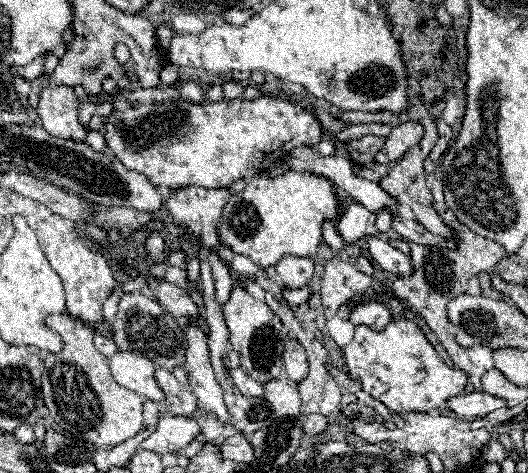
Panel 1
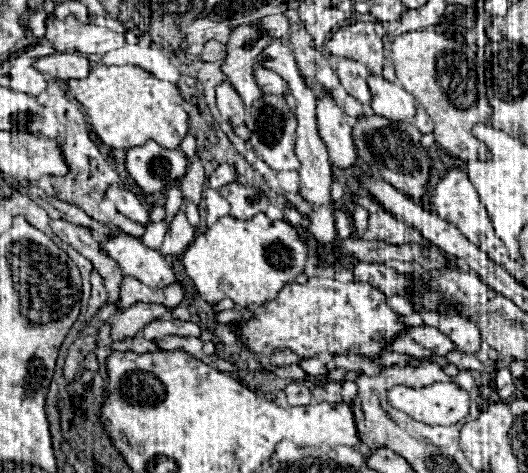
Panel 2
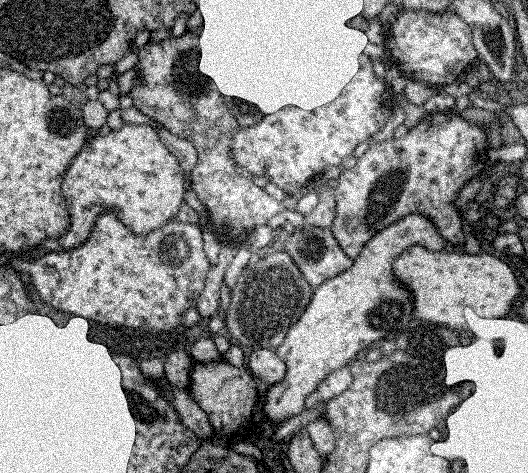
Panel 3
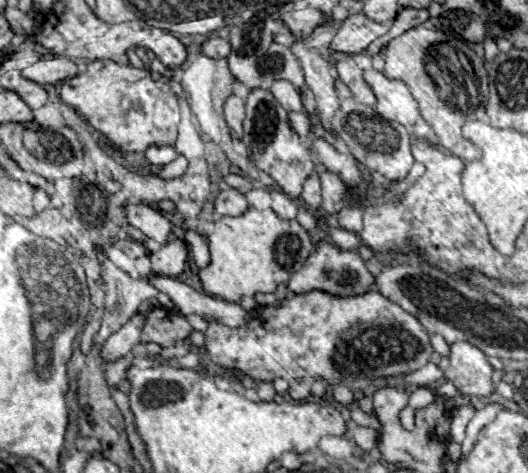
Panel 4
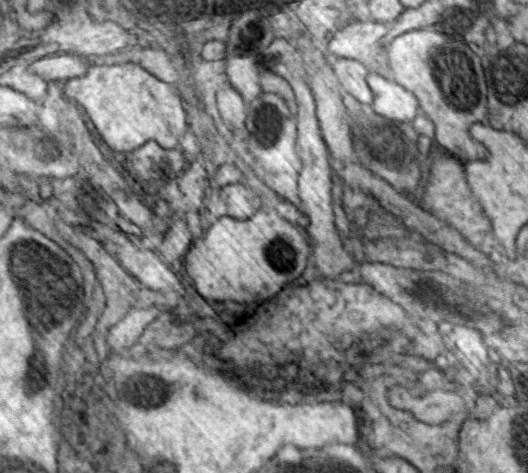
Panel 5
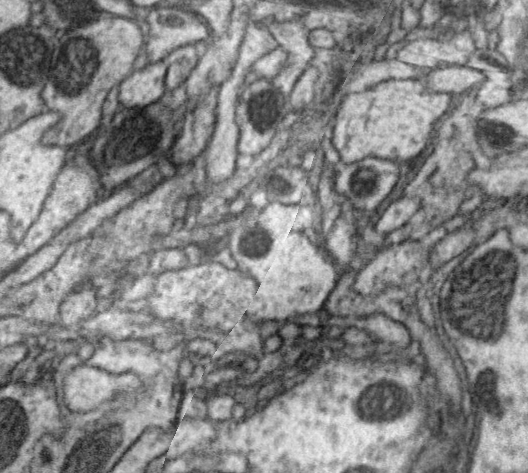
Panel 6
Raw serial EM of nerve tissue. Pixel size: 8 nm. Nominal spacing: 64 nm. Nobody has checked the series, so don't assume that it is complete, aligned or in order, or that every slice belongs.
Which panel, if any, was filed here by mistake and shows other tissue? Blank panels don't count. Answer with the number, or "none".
3

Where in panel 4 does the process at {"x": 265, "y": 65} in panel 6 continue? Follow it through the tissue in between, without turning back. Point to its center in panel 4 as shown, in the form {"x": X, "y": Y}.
{"x": 289, "y": 98}

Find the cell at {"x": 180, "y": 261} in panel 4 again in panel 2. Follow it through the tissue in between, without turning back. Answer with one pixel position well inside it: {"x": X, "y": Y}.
{"x": 181, "y": 234}

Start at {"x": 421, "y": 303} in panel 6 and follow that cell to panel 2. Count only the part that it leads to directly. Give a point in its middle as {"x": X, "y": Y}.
{"x": 99, "y": 297}

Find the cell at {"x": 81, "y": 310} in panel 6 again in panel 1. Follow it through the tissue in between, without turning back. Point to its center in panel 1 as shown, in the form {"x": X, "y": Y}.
{"x": 57, "y": 109}

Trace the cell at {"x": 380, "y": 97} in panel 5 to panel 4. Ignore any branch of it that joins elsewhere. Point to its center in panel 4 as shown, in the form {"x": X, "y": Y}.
{"x": 394, "y": 102}

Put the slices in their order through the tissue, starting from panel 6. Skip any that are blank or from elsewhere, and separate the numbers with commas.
6, 2, 5, 1, 4

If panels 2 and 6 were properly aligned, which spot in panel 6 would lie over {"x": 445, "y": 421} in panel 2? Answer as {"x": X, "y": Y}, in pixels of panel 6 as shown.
{"x": 89, "y": 407}

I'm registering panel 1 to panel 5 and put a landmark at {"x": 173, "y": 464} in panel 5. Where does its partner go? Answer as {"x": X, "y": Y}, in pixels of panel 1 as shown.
{"x": 354, "y": 9}

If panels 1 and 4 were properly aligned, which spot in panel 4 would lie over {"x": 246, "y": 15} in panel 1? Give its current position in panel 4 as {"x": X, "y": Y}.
{"x": 281, "y": 458}

